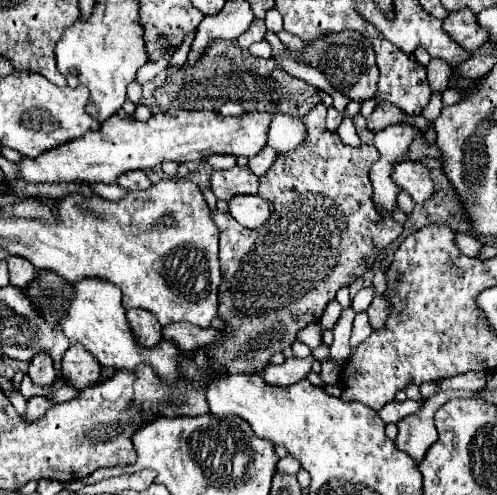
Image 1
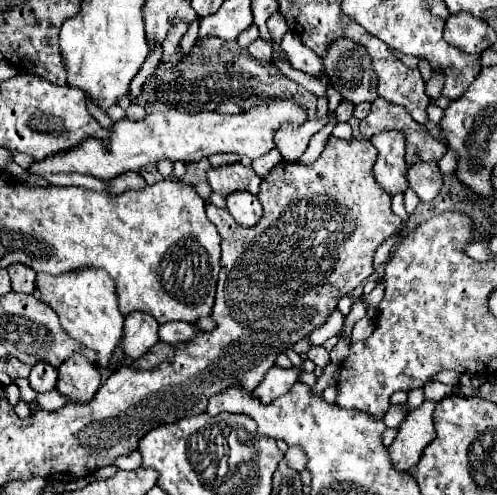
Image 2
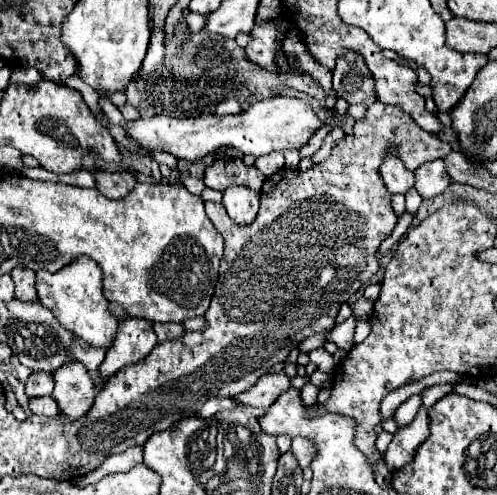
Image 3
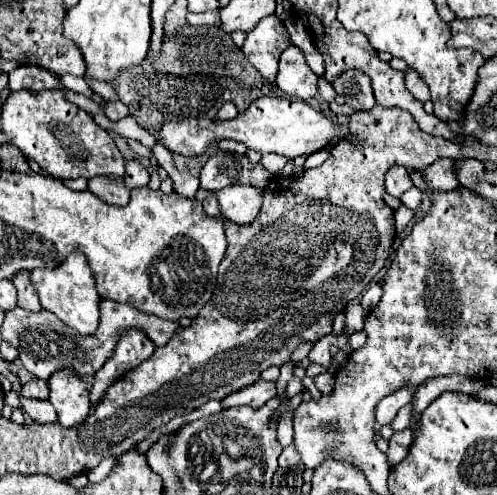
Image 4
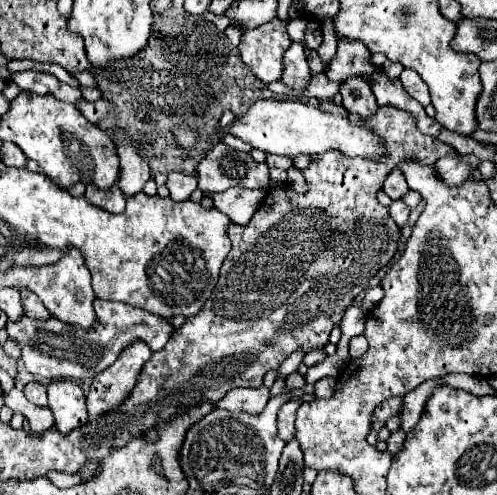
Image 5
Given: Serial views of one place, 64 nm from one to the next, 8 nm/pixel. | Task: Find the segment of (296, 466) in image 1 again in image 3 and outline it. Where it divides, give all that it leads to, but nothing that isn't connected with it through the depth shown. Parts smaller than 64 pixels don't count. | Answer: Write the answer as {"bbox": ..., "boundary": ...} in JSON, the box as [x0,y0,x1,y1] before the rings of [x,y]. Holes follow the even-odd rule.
{"bbox":[290,438,316,468],"boundary":[[[294,438],[290,452],[296,456],[300,468],[308,468],[316,450],[314,450],[314,446],[312,446],[310,440],[306,440],[306,438]]]}

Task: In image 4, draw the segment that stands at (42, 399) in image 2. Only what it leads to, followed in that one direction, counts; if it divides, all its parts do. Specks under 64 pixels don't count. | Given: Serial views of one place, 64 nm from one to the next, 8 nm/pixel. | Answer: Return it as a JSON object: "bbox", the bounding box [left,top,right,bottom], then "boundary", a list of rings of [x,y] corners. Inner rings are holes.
{"bbox":[20,398,56,424],"boundary":[[[22,398],[20,406],[24,408],[24,412],[30,414],[30,418],[34,422],[40,422],[40,424],[56,422],[56,410],[52,408],[52,404],[48,400],[28,400],[28,398]]]}

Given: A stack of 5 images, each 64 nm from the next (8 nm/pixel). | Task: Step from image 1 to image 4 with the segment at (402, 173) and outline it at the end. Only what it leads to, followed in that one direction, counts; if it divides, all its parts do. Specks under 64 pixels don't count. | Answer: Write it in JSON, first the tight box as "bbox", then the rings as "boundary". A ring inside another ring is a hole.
{"bbox":[422,158,458,190],"boundary":[[[442,158],[442,160],[436,160],[434,164],[430,164],[428,168],[424,168],[422,176],[424,176],[424,182],[428,184],[428,188],[430,190],[454,190],[458,186],[458,180],[452,172],[452,166],[454,166],[454,160]]]}

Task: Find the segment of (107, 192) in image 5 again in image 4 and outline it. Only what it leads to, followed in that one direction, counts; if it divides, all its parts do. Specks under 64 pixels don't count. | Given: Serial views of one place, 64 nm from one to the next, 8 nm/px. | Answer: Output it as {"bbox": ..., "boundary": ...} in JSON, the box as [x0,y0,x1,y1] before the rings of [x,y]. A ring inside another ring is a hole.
{"bbox":[88,176,130,206],"boundary":[[[94,176],[88,184],[90,192],[94,192],[98,198],[122,206],[130,200],[130,188],[124,188],[124,178],[108,178],[108,176]]]}

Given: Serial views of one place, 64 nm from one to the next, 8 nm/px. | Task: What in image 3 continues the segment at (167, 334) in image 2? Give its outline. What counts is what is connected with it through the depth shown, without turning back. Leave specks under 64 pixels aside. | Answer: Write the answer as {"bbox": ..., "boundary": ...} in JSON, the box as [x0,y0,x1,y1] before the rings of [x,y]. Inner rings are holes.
{"bbox":[154,322,186,342],"boundary":[[[154,322],[154,332],[158,336],[158,342],[166,342],[166,340],[178,340],[180,336],[184,336],[186,328],[182,322]]]}

